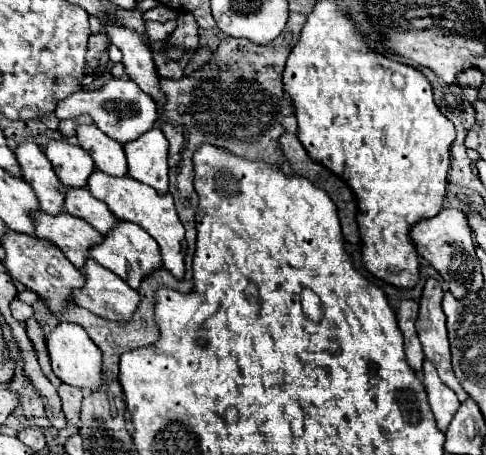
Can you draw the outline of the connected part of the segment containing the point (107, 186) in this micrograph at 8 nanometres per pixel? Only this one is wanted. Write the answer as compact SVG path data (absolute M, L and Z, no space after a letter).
M95 169L89 177L87 183L91 195L99 201L103 201L117 219L125 219L125 221L133 221L137 225L141 225L147 233L153 235L153 239L159 243L161 255L163 255L163 265L165 269L169 269L175 277L181 277L185 267L183 267L183 239L185 239L185 229L175 213L173 207L173 199L171 193L167 195L159 195L153 187L147 187L145 183L139 183L137 179L131 179L129 175L123 177L113 177L107 175L99 169Z

